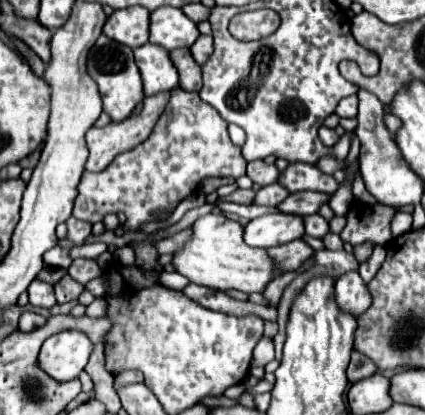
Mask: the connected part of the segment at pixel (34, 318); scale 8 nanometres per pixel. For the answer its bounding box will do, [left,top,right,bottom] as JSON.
[18,310,46,332]

